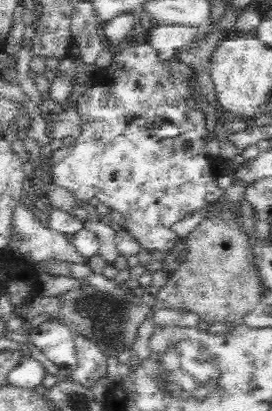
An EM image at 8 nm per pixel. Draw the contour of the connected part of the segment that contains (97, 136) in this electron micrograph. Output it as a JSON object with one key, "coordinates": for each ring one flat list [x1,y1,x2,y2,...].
{"coordinates":[[146,30,144,33,144,43,140,45,134,45,134,47,118,46,118,51,114,53,112,61,104,69,104,79,106,81,101,85,94,85,93,88,88,89,83,95,81,95,77,101,78,104,78,114,82,118,81,133,76,136,76,141,68,148,57,151,52,154,52,160,50,163,50,171,52,181,56,182,58,186,66,187,69,192,73,194,76,200,85,202,96,197,104,207,120,213,124,217,124,228,138,243,142,249,147,249,151,251,160,251,164,255,170,255,176,251,176,263,178,265,184,264,186,257,188,257,189,249,188,244,186,244,186,237,181,237,177,235,176,232,172,230,172,227,190,217,194,211,198,211,202,208,206,208,210,204,217,204,218,199,222,197,224,190,218,187,216,183,216,177,212,175,212,165,210,165,210,160,212,157,207,155,205,151,205,146,209,141,210,135,206,131,206,116,204,112,198,107,200,99,202,97,198,92,198,82,196,82,196,69,186,65,180,61,180,57,173,55,167,60,161,57,158,50,150,44,150,30]]}

